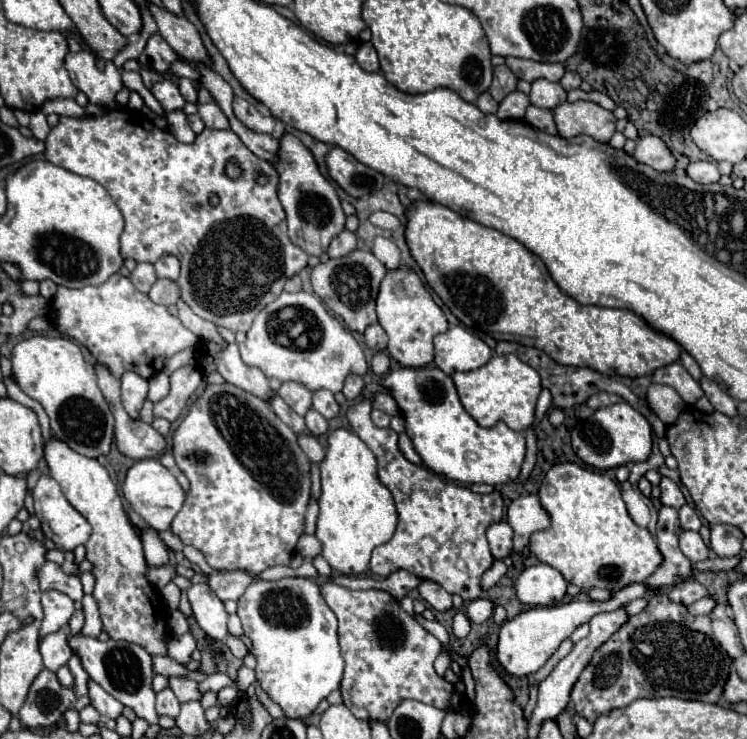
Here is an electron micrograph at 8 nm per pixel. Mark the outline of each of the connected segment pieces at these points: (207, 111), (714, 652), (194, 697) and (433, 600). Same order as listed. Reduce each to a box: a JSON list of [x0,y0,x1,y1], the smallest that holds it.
[[199,101,229,129],[571,593,731,723],[169,677,201,703],[417,581,453,611]]

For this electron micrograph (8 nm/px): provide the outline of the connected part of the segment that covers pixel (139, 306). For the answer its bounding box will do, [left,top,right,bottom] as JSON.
[49,273,197,379]

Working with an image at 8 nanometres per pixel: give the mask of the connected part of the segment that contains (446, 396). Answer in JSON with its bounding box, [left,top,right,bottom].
[379,367,525,485]

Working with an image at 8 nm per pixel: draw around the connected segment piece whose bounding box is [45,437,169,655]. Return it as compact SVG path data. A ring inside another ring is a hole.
M51 437L47 441L47 445L45 445L45 461L47 461L47 467L49 467L49 475L55 477L55 481L59 481L67 501L71 501L71 505L93 527L93 533L91 533L89 541L85 543L85 549L87 549L87 559L93 563L93 575L97 579L93 595L95 595L99 611L101 611L103 631L107 631L111 639L137 643L151 655L167 655L165 637L169 635L169 629L167 629L165 609L163 609L163 605L159 601L159 593L149 585L149 581L145 577L147 563L145 563L145 557L143 557L143 545L141 545L139 533L137 533L135 525L129 521L129 517L127 517L127 513L123 509L121 495L119 495L115 483L111 481L107 469L97 459L83 457L83 455L75 453L65 441L59 441L55 437Z

